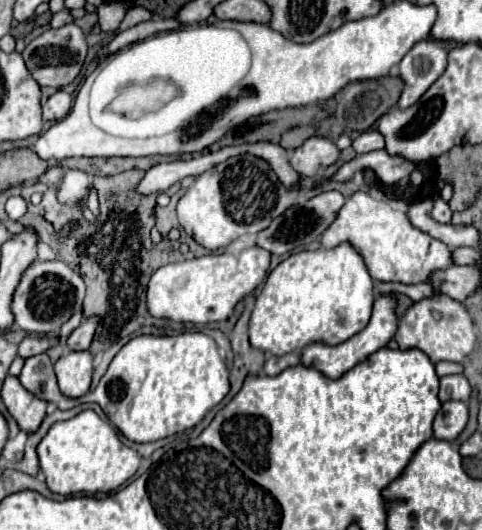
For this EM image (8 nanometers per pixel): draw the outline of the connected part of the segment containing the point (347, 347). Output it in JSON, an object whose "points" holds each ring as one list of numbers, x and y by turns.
{"points":[[382,293,376,297,374,301,374,309,372,309,372,319,370,323,360,331,356,333,354,337,346,339,344,343,340,345,324,345,324,343,312,343,308,345,304,351,302,351,302,365,308,365,308,367,314,367,318,371,322,371,324,375,336,379,340,375,344,375,346,371,350,371,352,367,356,367,358,363,362,363,364,359,368,359,372,353,376,353,378,349,386,347,390,343,390,339,394,337,396,329,398,329,398,317,396,317,396,305,398,301,394,297,390,297,390,293]]}

